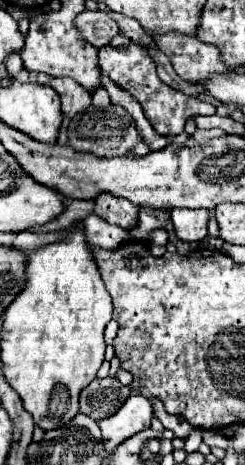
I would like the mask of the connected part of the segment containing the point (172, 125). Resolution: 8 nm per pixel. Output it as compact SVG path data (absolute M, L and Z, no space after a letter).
M130 43L126 47L118 47L118 49L106 45L106 47L98 49L98 57L100 57L100 69L104 73L108 73L108 77L114 83L118 83L126 91L130 91L140 101L140 105L144 109L144 115L152 123L154 131L160 133L160 135L178 135L178 133L182 133L186 119L192 117L192 115L212 115L212 113L216 113L216 109L210 103L188 97L188 95L168 87L166 83L162 83L160 77L156 75L154 61L148 57L148 51L142 45Z

